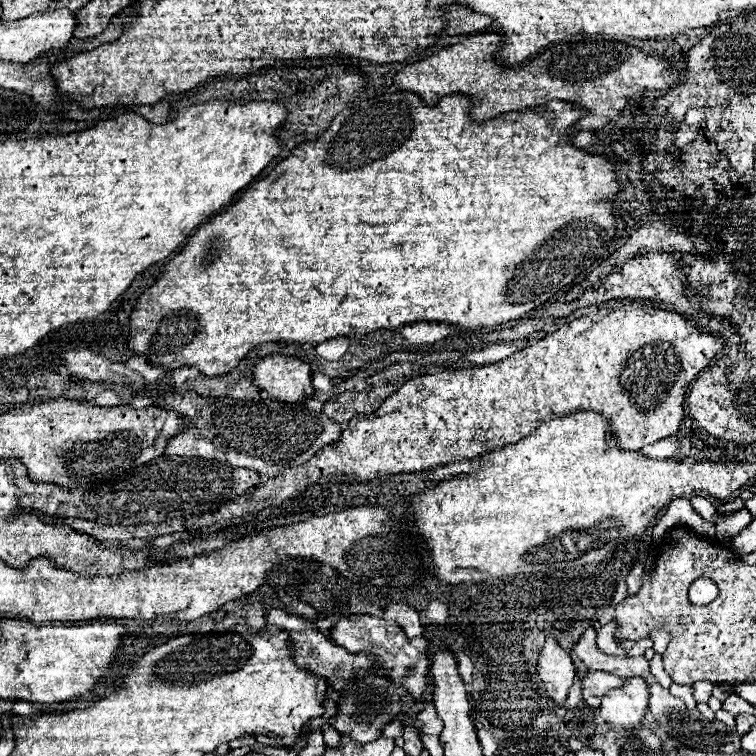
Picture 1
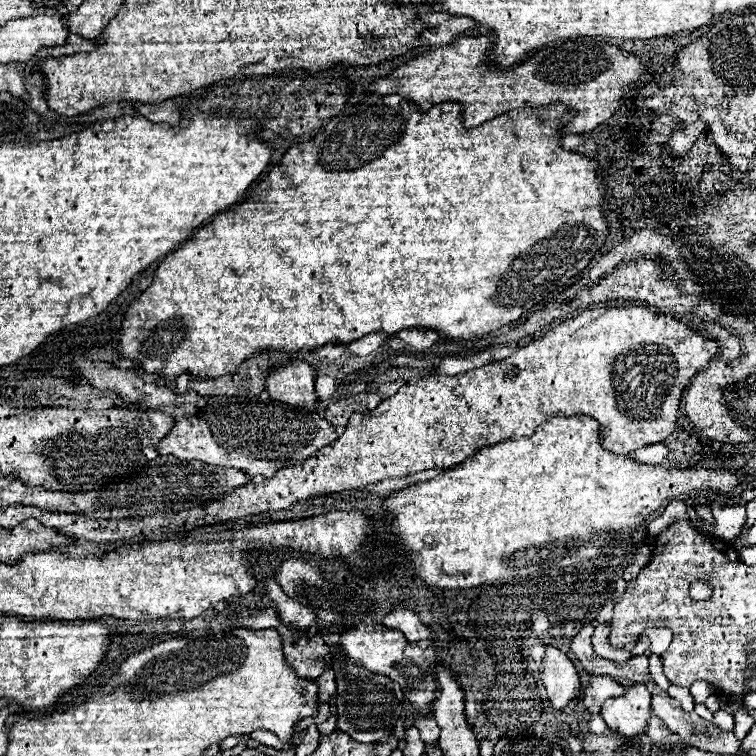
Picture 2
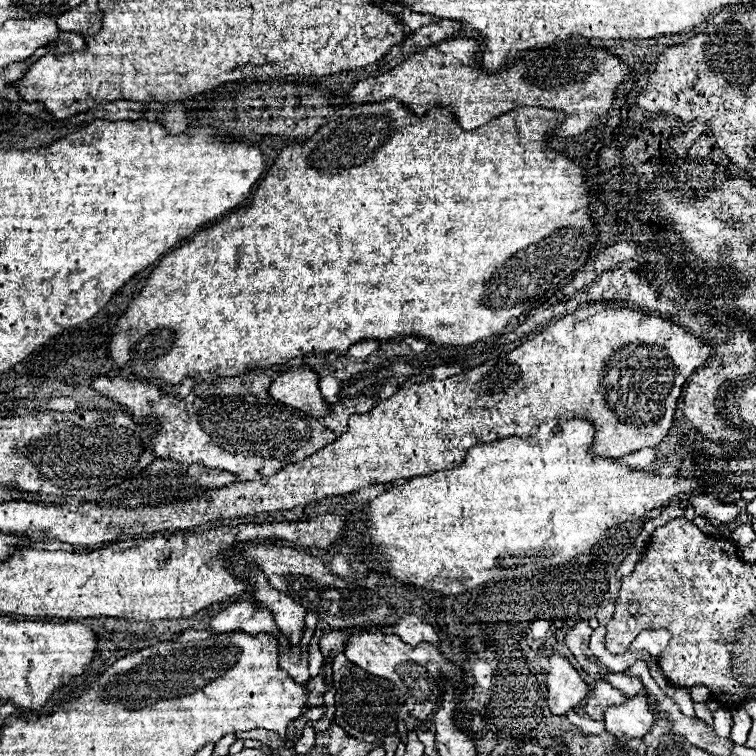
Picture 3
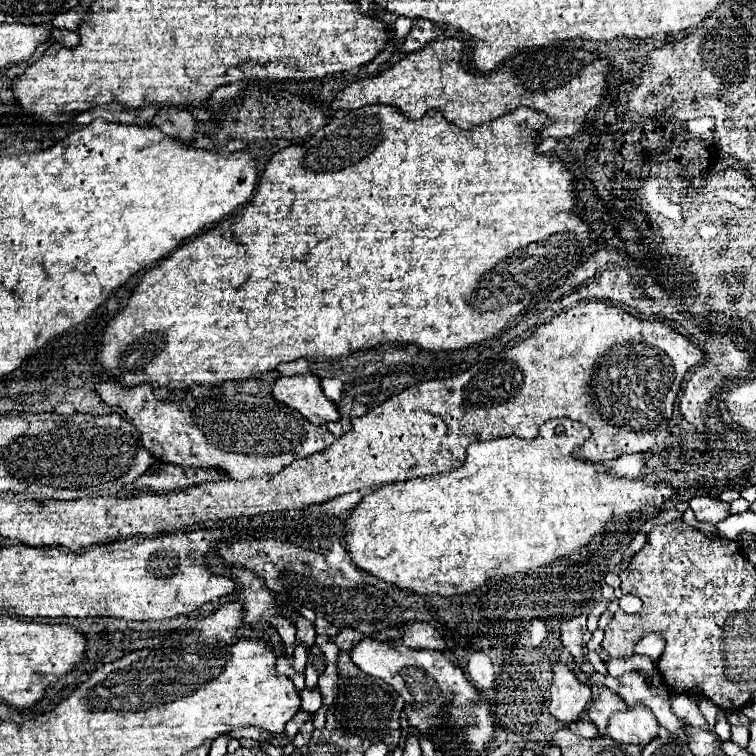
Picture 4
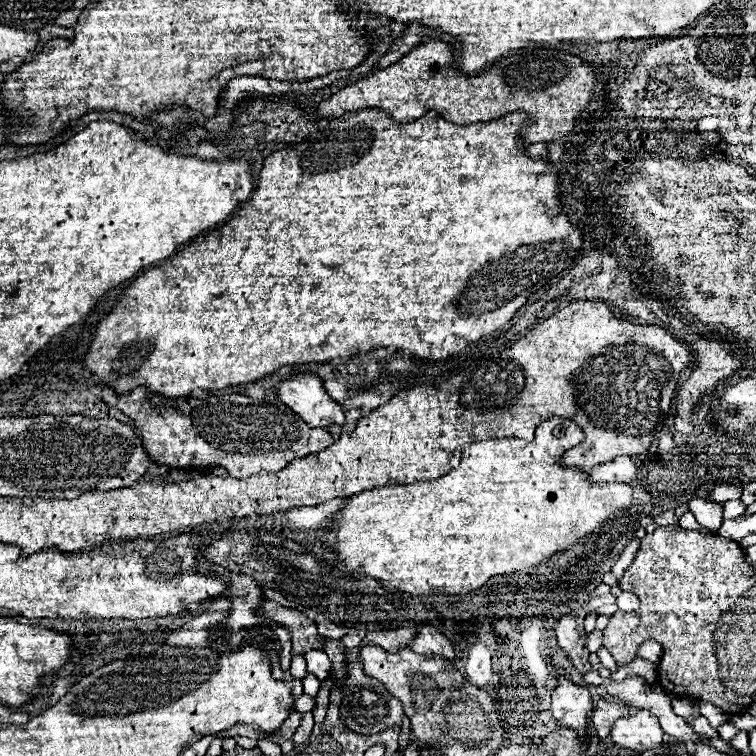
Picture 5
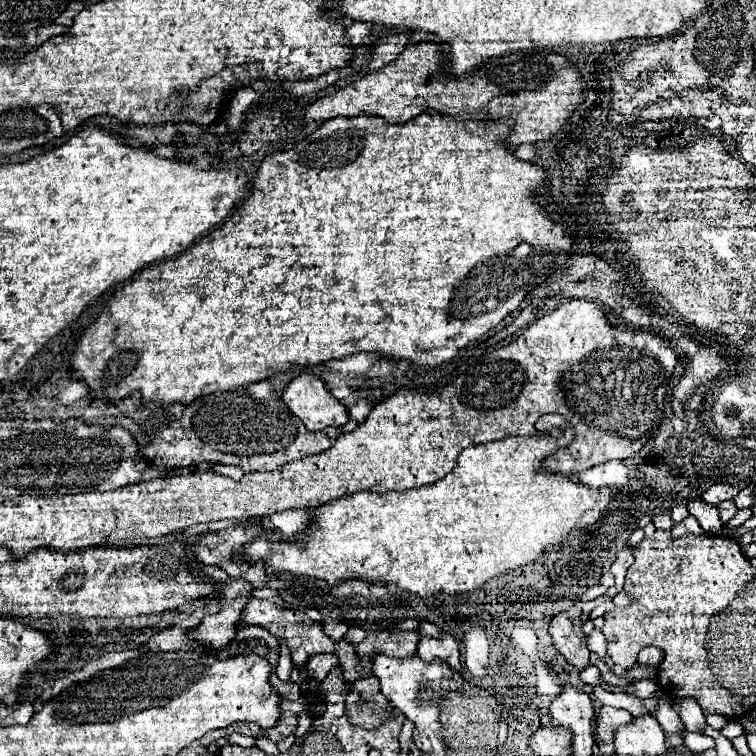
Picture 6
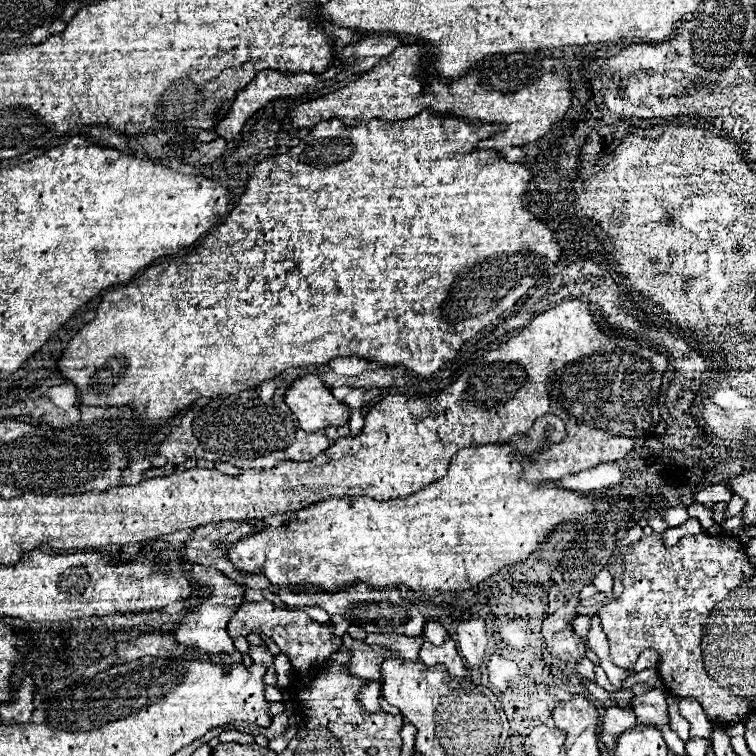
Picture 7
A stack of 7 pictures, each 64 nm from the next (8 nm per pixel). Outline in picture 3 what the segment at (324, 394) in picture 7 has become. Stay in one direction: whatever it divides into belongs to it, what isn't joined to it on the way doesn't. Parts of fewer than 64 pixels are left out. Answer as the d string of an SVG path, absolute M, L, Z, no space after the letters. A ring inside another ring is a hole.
M292 368L280 374L270 384L270 396L312 418L324 418L330 412L330 404L318 390L318 374L308 368Z

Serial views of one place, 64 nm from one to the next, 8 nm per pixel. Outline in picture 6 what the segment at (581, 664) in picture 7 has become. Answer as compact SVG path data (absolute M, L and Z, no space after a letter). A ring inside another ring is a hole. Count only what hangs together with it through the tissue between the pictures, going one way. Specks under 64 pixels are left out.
M588 664L584 670L580 670L580 678L590 684L590 686L602 686L604 689L607 689L602 683L600 683L600 672L596 666Z

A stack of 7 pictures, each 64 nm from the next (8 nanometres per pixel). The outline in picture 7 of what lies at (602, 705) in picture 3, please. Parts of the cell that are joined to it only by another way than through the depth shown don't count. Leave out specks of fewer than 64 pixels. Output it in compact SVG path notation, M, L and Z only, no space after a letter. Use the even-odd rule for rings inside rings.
M606 708L604 710L604 722L602 722L602 734L600 734L600 740L606 744L606 748L614 750L616 748L616 740L622 732L626 732L628 728L634 728L638 724L634 712L626 712L626 710L620 710L620 708Z

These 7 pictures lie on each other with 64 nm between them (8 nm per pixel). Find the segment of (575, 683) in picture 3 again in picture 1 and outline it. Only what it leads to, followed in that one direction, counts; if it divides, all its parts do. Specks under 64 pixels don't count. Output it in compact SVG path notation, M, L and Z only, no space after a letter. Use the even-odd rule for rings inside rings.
M552 636L546 638L546 644L538 658L538 676L546 686L548 696L562 704L568 696L570 686L576 680L576 668L570 660L570 654L562 650Z

